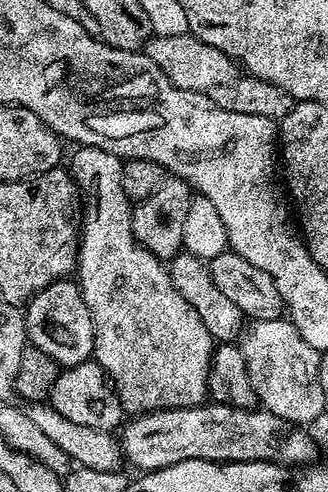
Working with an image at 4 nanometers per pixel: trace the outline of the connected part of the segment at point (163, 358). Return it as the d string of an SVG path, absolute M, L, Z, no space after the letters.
M84 145L75 150L70 165L68 161L68 169L84 198L76 280L94 324L93 360L109 377L127 414L154 413L158 409L183 409L203 404L210 387L210 360L216 344L214 337L208 335L208 327L200 323L200 315L196 315L180 291L172 287L169 268L134 238L132 202L128 195L124 195L122 186L123 158L95 145Z

